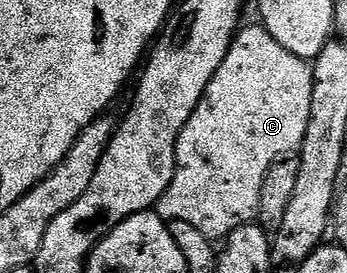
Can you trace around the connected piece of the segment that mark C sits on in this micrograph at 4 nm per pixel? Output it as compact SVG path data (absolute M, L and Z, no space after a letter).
M253 22L249 28L247 26L241 27L233 39L232 49L226 54L222 66L218 66L214 78L206 86L206 90L202 94L194 114L190 114L190 122L186 122L186 126L180 131L180 137L176 143L174 178L170 182L166 194L162 194L162 198L156 203L154 209L156 215L163 218L165 222L174 220L190 222L190 226L198 226L198 230L202 230L202 234L206 234L206 238L213 242L223 241L231 232L238 230L238 226L253 223L257 219L258 198L262 194L262 182L266 178L266 174L276 161L299 153L302 142L306 138L306 126L310 122L311 97L312 64L294 54L290 54L290 50L285 50L282 46L278 46L278 42L274 42L274 38L270 38L270 34L259 23Z

